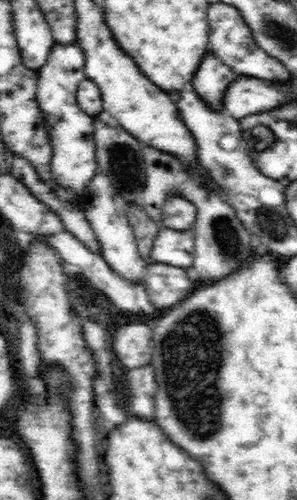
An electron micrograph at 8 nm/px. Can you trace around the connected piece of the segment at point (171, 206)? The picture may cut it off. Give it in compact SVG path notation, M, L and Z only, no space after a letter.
M179 195L168 197L159 215L161 228L186 232L194 230L196 210L189 201Z

